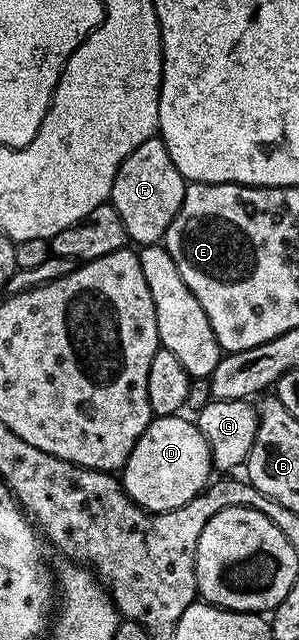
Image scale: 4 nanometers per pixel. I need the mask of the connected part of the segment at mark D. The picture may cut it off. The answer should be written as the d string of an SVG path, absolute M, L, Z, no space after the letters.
M177 413L153 418L142 433L142 437L138 437L130 457L124 462L122 468L124 491L146 512L169 511L186 505L186 501L199 495L213 478L212 454L206 445L206 437L202 437L202 433L191 418L183 419L184 417L183 414Z

